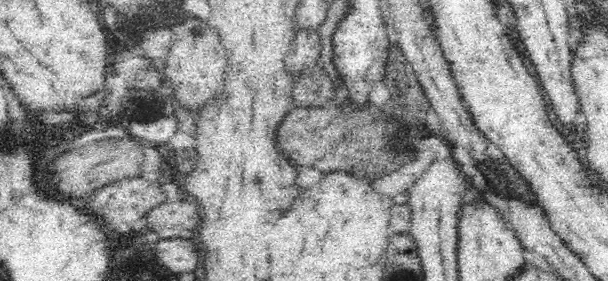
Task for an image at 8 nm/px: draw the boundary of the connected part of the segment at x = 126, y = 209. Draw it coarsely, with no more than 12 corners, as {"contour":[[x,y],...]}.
{"contour":[[134,175],[95,189],[84,211],[124,234],[166,201],[158,181]]}

